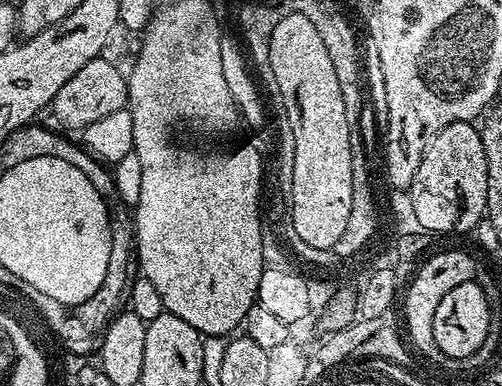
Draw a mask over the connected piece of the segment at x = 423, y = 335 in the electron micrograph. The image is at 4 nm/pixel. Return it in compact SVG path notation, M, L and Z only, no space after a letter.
M448 248L445 252L433 251L427 257L428 261L417 270L412 276L412 281L408 284L408 289L403 289L402 304L404 300L404 324L408 327L408 336L411 347L419 352L429 352L431 356L440 356L442 350L434 342L434 313L438 311L438 306L454 286L462 286L462 282L475 280L478 262L468 252L463 252L460 248Z

